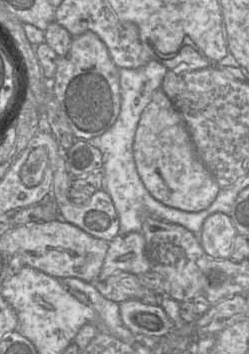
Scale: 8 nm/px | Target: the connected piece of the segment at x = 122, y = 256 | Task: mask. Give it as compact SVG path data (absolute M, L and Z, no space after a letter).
M142 232L117 235L108 243L108 250L97 281L104 281L118 272L140 275L151 271Z

